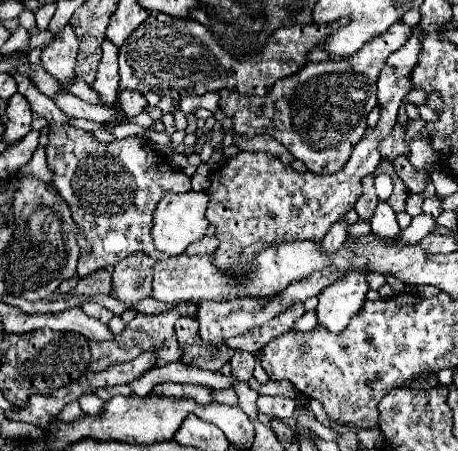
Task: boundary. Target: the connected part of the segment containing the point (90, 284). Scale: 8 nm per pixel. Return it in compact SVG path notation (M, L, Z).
M99 269L87 277L81 277L79 285L71 291L73 295L93 295L93 293L111 293L111 273Z

